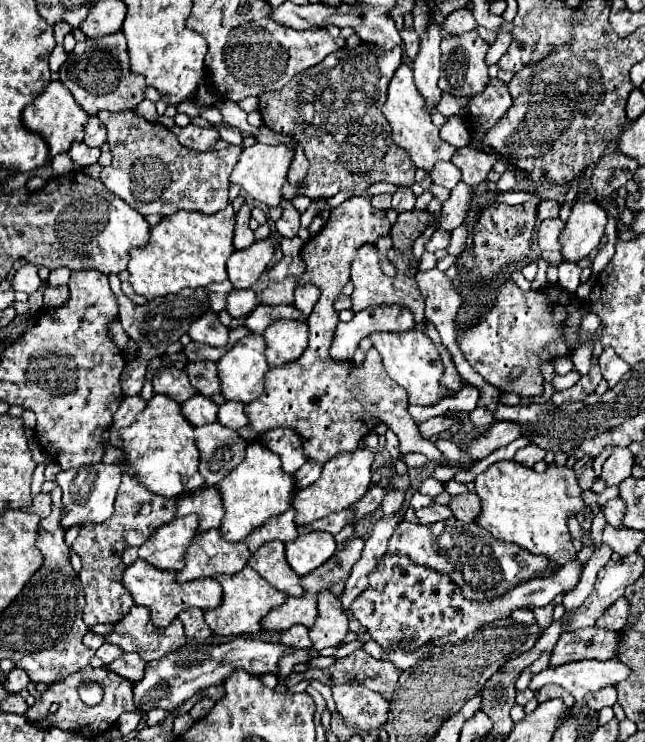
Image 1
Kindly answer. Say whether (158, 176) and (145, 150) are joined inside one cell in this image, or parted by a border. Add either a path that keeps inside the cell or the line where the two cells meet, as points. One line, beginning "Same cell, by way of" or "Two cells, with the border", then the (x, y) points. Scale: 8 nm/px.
Same cell, by way of (143, 159)

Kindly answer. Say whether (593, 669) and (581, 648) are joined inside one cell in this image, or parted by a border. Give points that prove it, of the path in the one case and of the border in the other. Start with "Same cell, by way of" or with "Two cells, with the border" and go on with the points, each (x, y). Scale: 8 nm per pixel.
Two cells, with the border (550, 667), (559, 667), (561, 666), (561, 664), (568, 664), (569, 662), (576, 662), (579, 660), (595, 659), (605, 661), (615, 658)

